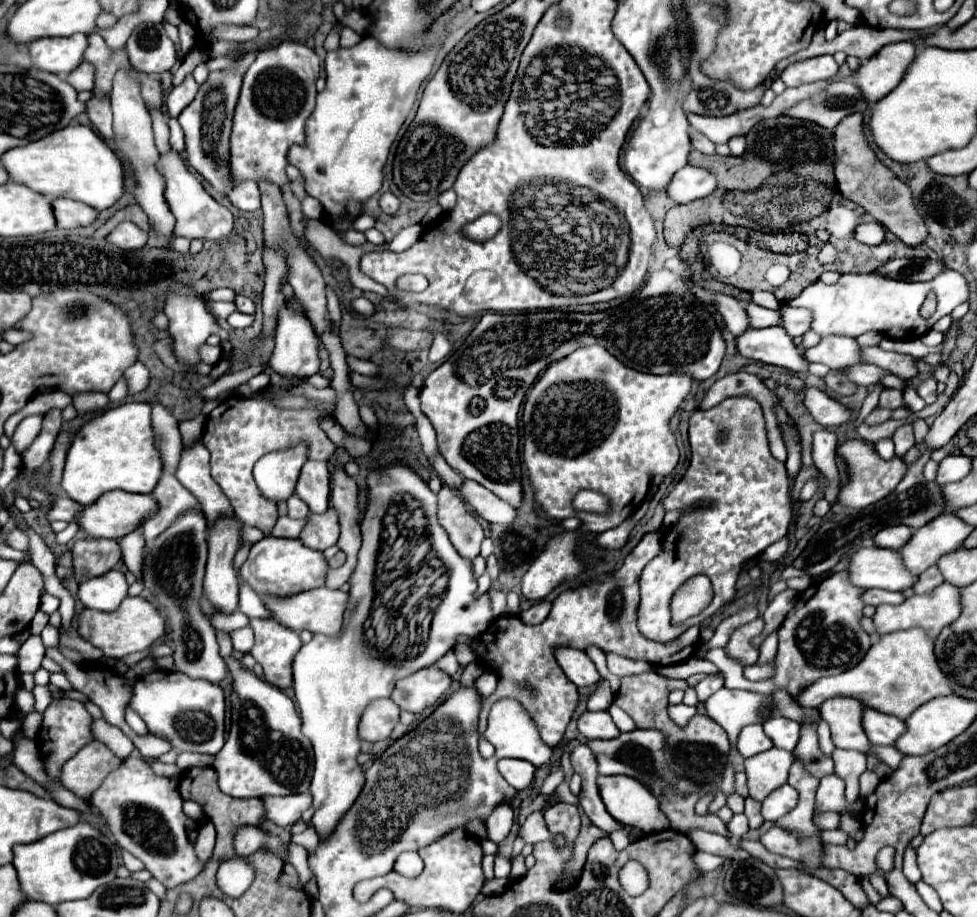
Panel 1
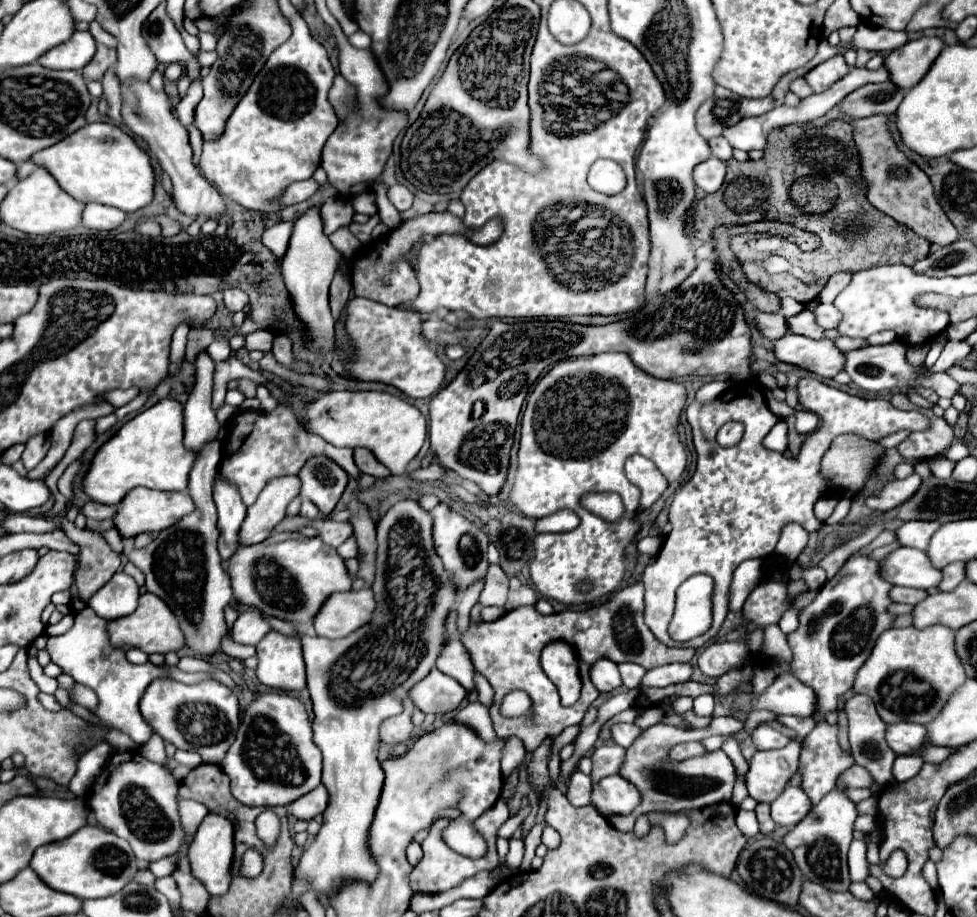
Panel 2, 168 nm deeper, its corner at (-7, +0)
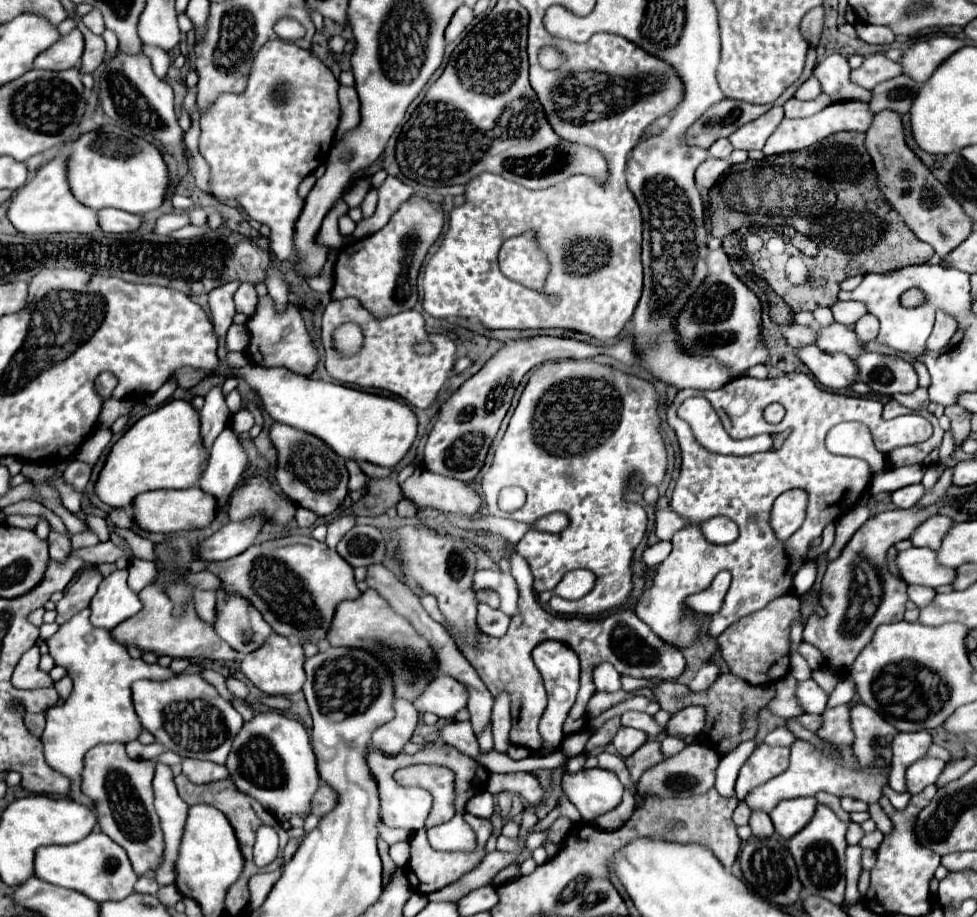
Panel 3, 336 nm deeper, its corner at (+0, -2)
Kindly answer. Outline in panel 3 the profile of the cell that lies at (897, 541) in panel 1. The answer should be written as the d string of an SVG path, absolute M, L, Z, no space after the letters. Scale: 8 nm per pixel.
M932 516L930 520L926 520L912 536L912 544L914 546L926 546L932 550L938 550L942 544L942 536L946 536L946 532L954 526L956 522L950 520L948 516Z

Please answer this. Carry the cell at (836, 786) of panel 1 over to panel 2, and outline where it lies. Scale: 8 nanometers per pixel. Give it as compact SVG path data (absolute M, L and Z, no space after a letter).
M833 788L797 826L783 836L785 846L791 850L799 870L807 880L819 882L833 892L845 892L849 888L851 880L847 870L847 850L853 840L853 822L857 816L857 804L847 798L845 790Z

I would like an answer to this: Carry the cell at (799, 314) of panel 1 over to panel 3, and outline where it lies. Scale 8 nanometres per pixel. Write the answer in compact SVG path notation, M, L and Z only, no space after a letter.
M836 302L832 306L832 312L834 312L836 322L840 322L844 326L852 326L866 314L866 304L862 304L862 302Z

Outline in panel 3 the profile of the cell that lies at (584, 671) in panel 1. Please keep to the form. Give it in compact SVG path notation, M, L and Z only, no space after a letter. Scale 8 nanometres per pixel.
M604 662L600 664L596 670L594 670L594 684L596 684L596 690L602 690L602 692L616 692L622 688L620 684L620 674L614 670L612 664Z

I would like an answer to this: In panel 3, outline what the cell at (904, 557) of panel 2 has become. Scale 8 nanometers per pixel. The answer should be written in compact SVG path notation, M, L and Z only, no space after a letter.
M930 548L904 550L898 554L896 562L906 584L938 588L942 584L952 584L956 576L954 568L942 568L942 564L938 564L936 552Z

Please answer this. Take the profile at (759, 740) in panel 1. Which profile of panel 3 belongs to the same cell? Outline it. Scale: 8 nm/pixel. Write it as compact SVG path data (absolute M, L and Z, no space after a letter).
M780 726L780 728L772 730L772 732L764 738L764 742L766 742L766 744L772 744L772 746L790 746L794 740L796 740L796 736L794 736L786 726Z

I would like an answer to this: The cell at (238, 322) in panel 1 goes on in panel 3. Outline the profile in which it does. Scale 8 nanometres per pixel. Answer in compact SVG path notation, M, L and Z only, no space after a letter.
M232 324L232 328L226 334L226 350L228 352L244 352L248 346L248 340L250 340L250 336L248 336L246 326Z

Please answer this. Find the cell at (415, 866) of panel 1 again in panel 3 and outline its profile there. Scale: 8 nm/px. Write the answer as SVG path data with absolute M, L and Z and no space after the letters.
M396 842L390 846L390 858L396 862L398 868L404 868L408 864L408 856L410 856L408 842Z

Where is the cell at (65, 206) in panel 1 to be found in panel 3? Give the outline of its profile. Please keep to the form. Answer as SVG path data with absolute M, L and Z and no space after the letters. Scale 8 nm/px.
M104 208L98 212L100 218L100 228L104 232L112 234L122 234L122 232L134 232L142 224L142 216L124 212L124 210L114 210L114 208Z

